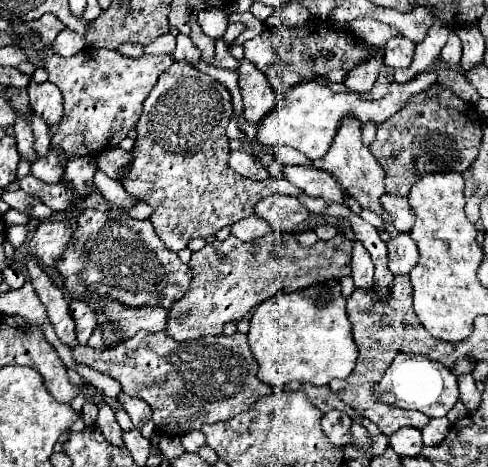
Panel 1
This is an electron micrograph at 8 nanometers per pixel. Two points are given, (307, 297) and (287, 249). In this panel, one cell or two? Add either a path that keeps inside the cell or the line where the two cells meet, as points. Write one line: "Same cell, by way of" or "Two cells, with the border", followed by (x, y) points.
Two cells, with the border (248, 317), (255, 307), (258, 307), (264, 300), (276, 294), (296, 292), (296, 290), (308, 288), (308, 286), (313, 286), (317, 283), (328, 284)

